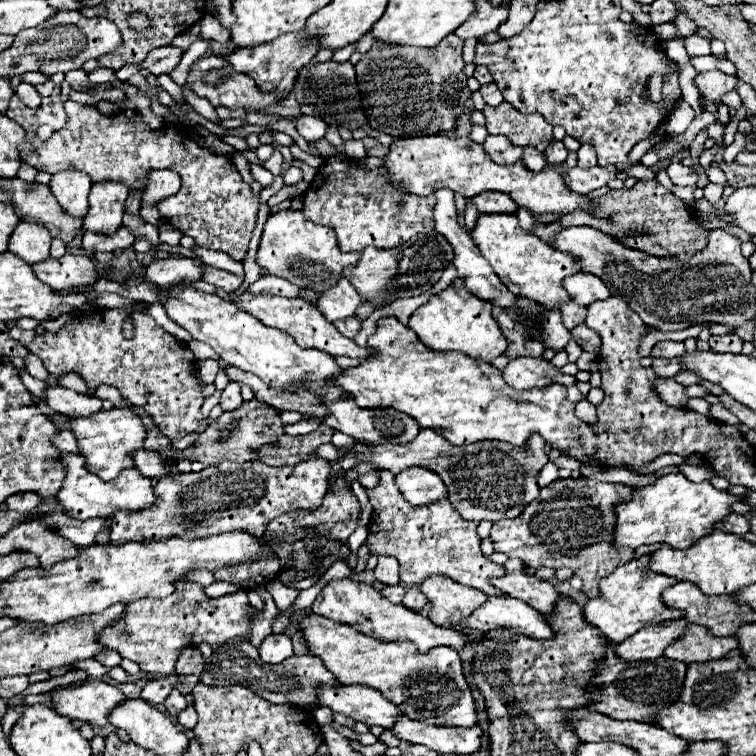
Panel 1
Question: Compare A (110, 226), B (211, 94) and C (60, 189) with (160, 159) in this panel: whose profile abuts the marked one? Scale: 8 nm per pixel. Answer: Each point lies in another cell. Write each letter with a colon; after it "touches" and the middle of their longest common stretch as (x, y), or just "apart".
A: touches (113, 181)
B: apart
C: touches (75, 170)

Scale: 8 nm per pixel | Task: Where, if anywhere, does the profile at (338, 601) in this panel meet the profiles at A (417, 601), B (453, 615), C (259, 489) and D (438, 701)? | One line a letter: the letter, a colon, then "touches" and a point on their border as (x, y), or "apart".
A: touches (408, 608)
B: touches (434, 623)
C: apart
D: touches (381, 639)

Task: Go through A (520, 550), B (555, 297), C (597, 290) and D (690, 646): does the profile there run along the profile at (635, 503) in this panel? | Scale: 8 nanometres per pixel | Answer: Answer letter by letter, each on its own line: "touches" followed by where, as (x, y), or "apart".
A: touches (615, 523)
B: apart
C: apart
D: apart

